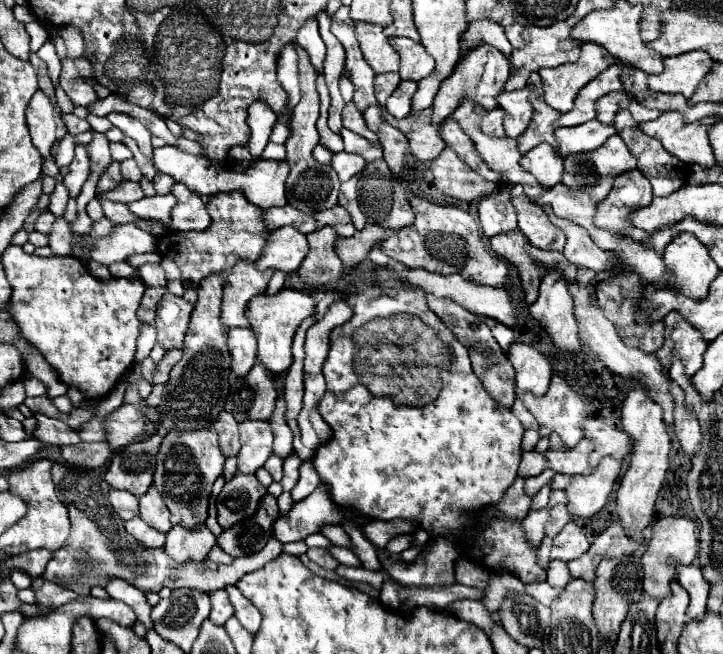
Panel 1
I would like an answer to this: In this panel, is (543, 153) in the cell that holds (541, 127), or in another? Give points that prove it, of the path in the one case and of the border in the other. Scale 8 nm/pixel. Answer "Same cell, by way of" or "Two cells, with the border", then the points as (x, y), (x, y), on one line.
Two cells, with the border (523, 155), (542, 143), (550, 144), (557, 151)

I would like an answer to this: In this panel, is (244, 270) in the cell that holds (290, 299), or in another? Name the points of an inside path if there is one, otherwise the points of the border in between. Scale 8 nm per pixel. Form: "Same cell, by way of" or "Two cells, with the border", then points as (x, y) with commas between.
Two cells, with the border (249, 327), (248, 318), (246, 318), (248, 302), (254, 296), (260, 295), (261, 293), (265, 293)

